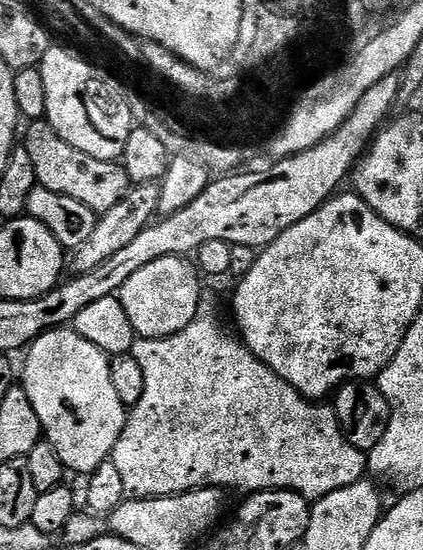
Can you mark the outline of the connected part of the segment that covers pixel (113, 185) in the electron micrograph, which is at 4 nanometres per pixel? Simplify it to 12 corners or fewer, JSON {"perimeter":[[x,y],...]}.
{"perimeter":[[34,120],[23,148],[37,184],[111,211],[131,188],[124,165],[91,159]]}

